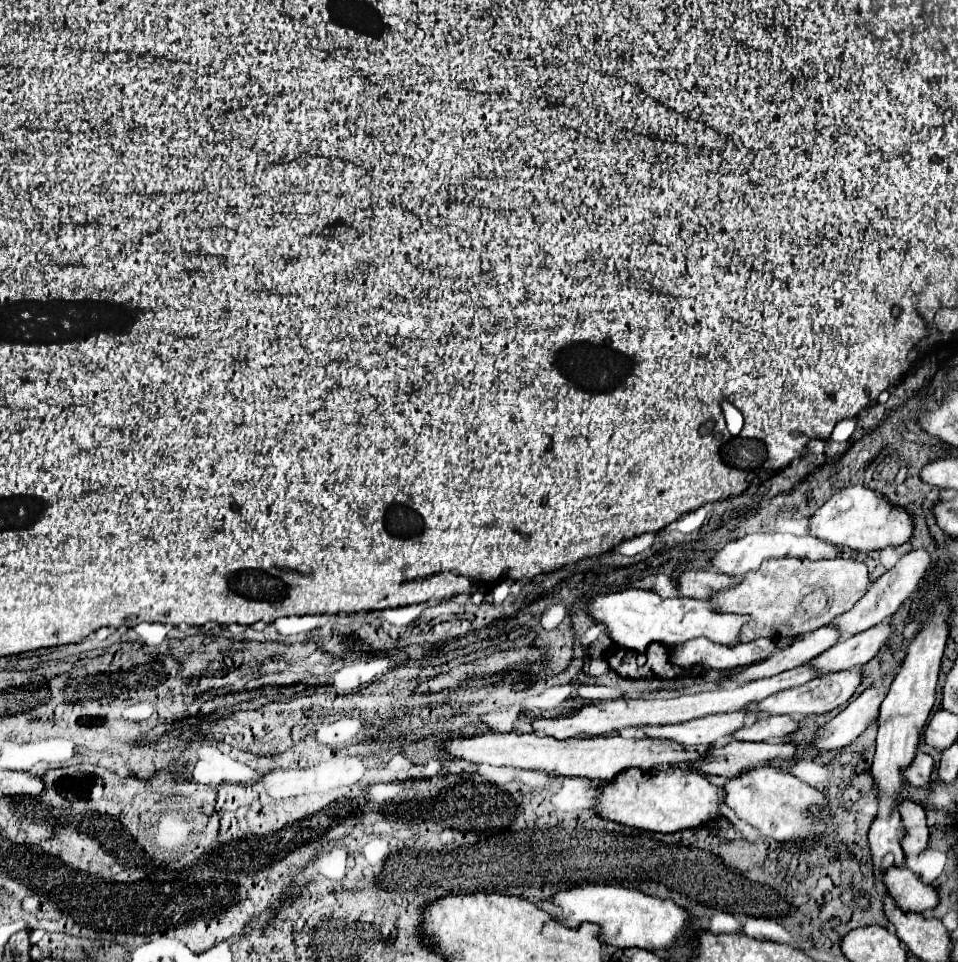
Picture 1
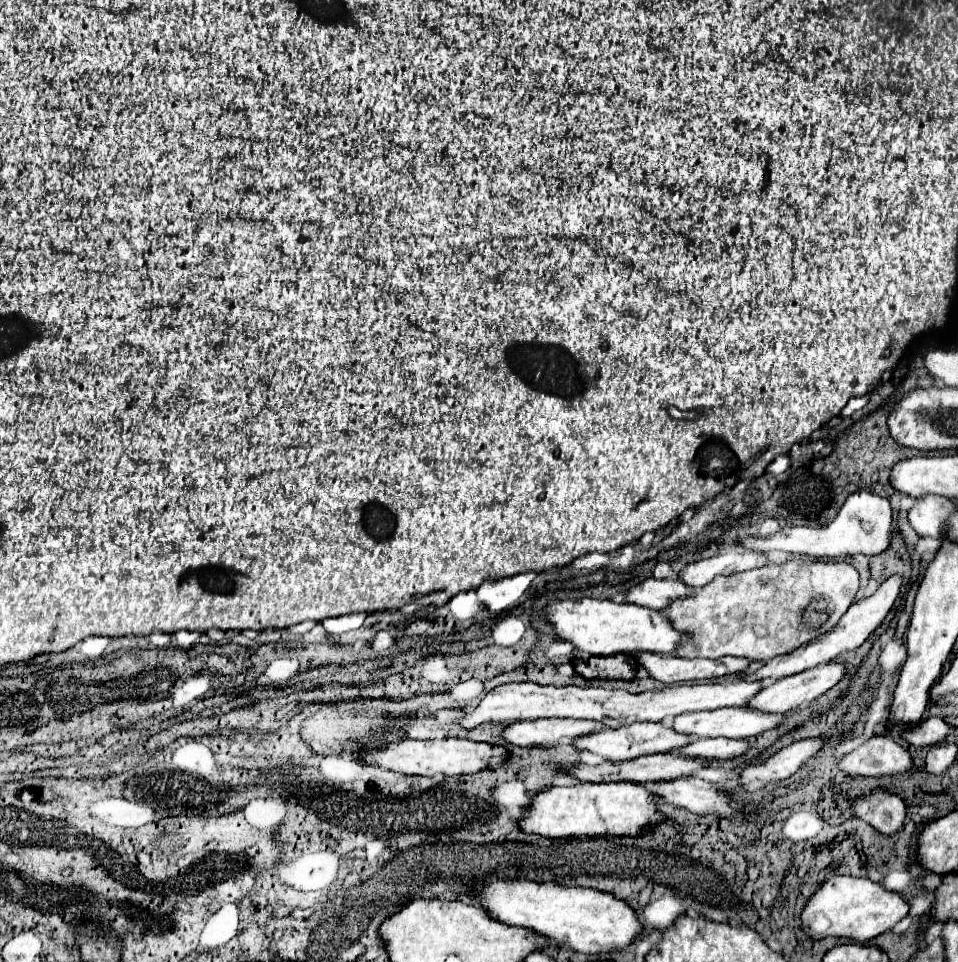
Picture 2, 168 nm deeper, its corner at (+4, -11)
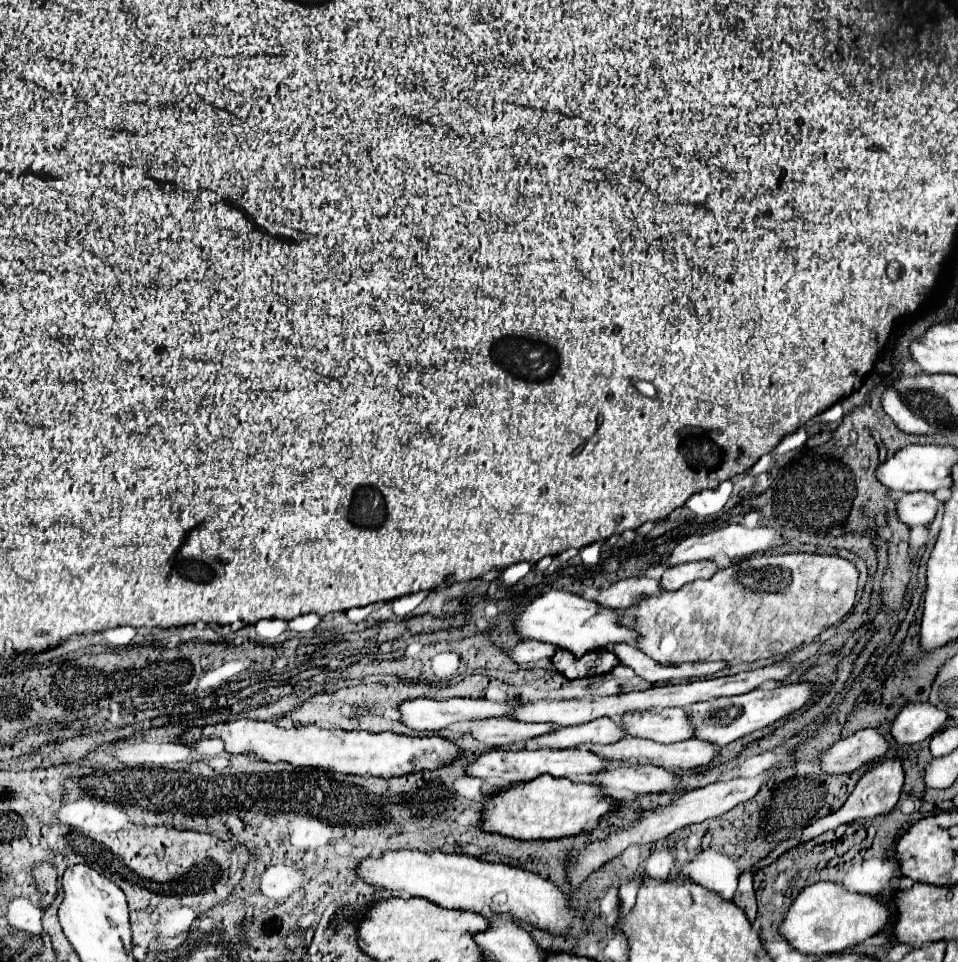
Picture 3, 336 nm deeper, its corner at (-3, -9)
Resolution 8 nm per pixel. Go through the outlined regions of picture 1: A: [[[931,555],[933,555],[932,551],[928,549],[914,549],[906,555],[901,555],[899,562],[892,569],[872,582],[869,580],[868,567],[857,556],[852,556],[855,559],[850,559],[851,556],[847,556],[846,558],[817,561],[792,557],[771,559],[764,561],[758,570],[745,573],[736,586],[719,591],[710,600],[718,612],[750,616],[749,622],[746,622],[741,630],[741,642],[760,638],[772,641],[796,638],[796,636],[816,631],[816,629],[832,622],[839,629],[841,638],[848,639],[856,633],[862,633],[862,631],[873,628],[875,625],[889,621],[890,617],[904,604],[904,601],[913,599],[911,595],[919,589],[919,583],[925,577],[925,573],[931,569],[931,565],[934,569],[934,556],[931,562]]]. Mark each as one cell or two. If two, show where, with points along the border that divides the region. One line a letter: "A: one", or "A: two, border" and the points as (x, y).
A: two, border (870, 582), (866, 591), (854, 604), (831, 621)

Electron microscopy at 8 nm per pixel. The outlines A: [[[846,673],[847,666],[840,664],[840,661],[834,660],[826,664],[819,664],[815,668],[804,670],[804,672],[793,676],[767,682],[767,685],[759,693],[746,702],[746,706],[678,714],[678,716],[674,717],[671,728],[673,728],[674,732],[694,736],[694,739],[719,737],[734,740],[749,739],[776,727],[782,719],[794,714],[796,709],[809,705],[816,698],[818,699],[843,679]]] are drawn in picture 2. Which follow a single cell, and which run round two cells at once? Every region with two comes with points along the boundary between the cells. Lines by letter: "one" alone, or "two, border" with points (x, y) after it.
A: two, border (745, 706), (769, 713), (782, 714), (789, 710), (793, 711)

